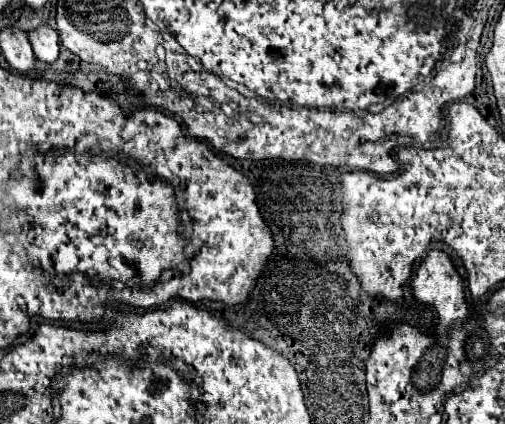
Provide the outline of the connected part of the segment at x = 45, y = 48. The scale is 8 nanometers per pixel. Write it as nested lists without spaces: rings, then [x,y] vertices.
[[[38,26],[34,30],[28,32],[28,38],[30,38],[30,44],[34,48],[34,56],[46,64],[52,64],[56,62],[58,58],[58,32],[50,26]]]

